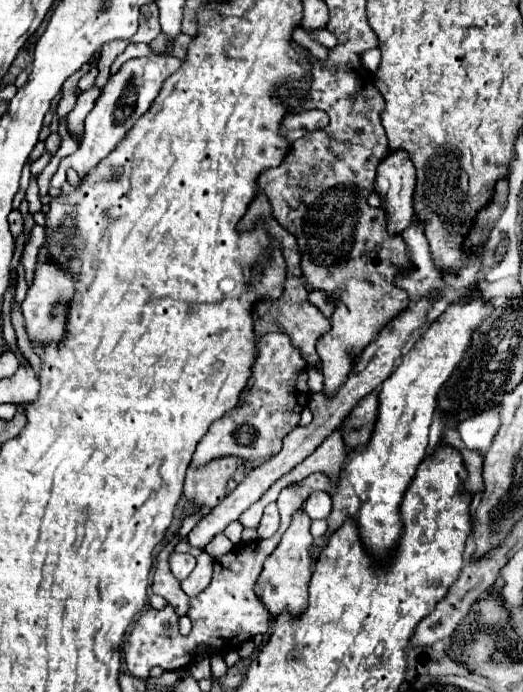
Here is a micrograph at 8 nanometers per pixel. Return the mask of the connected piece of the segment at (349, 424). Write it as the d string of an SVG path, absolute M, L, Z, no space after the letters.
M378 393L366 395L356 405L356 409L352 409L346 423L342 425L344 443L350 449L354 449L358 445L366 445L370 441L374 425L376 425L376 413L378 413Z

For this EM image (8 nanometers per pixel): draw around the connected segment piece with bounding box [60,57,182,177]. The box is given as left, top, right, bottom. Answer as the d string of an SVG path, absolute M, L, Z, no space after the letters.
M136 57L128 59L104 85L100 97L94 103L94 109L86 117L86 133L80 141L80 147L76 153L62 159L60 169L72 167L80 177L84 177L88 171L92 171L104 157L108 157L114 147L122 141L122 137L134 127L138 117L142 117L156 95L162 89L162 83L166 77L176 73L180 69L182 61L176 57Z

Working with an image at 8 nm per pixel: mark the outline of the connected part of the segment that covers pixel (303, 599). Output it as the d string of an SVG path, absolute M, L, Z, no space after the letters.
M298 509L294 513L290 527L282 535L282 541L274 549L274 553L266 559L264 571L258 579L256 595L266 603L270 615L280 615L282 611L290 611L292 615L300 615L302 609L308 605L308 585L312 577L314 557L312 557L312 535L310 535L310 523L312 519L306 515L304 509Z

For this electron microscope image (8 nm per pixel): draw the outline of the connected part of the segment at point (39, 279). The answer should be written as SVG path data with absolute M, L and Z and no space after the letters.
M42 245L34 269L34 281L28 287L26 299L22 301L26 333L42 333L42 345L62 341L62 337L66 335L66 313L70 309L74 289L76 279L72 277L72 273L66 273L66 269L62 269L62 265L54 265L54 261L46 261L46 245Z

